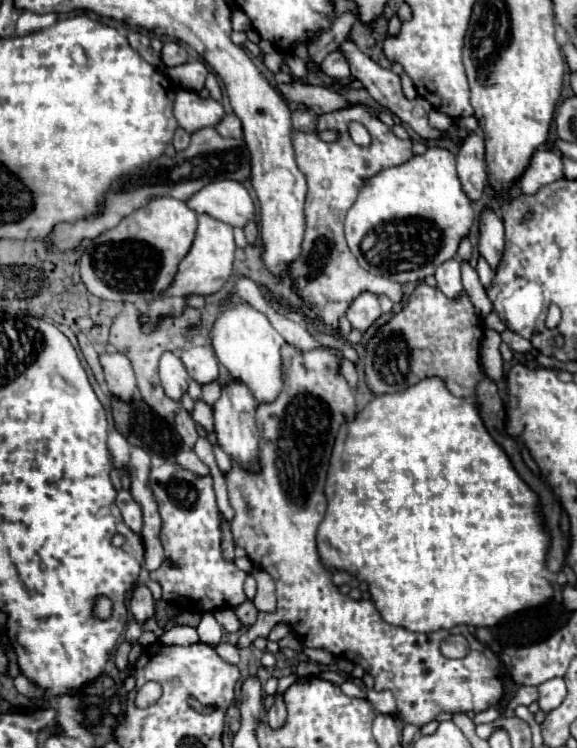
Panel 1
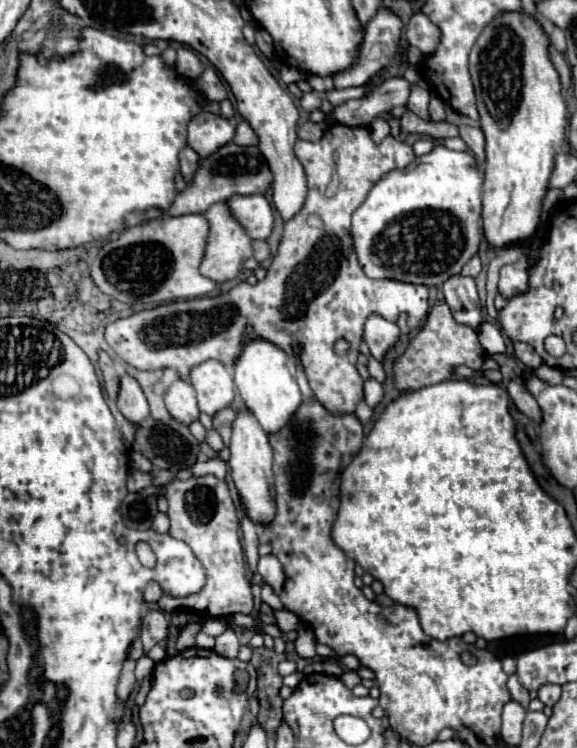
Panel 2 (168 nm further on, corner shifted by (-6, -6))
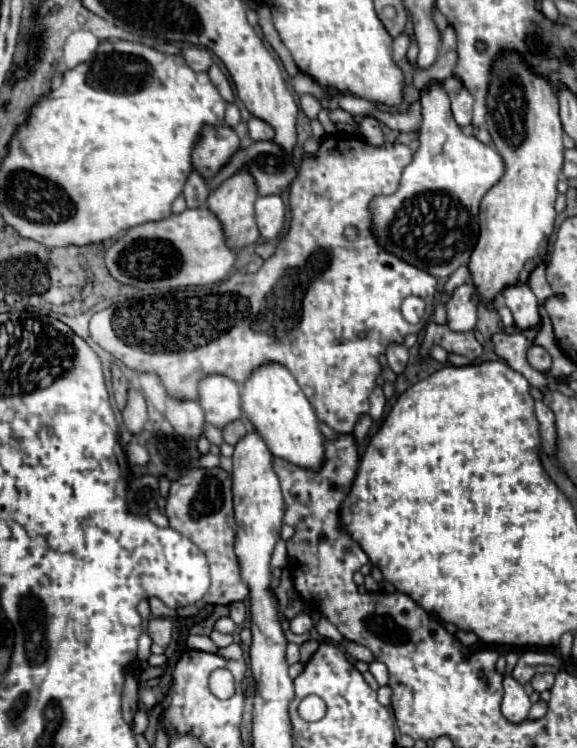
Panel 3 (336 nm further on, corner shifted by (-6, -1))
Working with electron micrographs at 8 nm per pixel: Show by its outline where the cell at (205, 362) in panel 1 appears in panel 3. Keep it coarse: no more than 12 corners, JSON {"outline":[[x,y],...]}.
{"outline":[[224,374],[198,382],[206,422],[240,418],[240,384]]}

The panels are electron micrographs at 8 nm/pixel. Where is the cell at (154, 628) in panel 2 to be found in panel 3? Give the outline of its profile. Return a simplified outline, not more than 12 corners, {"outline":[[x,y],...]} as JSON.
{"outline":[[152,618],[148,634],[166,648],[172,636],[170,618]]}

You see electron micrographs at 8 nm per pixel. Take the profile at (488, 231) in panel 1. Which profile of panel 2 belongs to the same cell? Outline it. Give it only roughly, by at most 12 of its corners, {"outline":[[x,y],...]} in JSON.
{"outline":[[518,267],[500,269],[504,299],[526,293],[528,273]]}

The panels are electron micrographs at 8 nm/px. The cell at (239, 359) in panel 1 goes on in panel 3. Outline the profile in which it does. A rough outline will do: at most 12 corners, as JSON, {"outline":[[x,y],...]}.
{"outline":[[258,366],[242,408],[274,456],[322,466],[316,414],[286,366]]}

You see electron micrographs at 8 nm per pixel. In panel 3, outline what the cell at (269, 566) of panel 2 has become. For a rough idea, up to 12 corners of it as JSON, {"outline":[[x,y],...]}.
{"outline":[[284,540],[276,542],[270,564],[284,568],[288,564]]}

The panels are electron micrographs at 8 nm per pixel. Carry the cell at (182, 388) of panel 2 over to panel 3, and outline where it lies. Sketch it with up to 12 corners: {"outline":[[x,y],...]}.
{"outline":[[166,398],[164,416],[186,438],[198,438],[204,416],[198,400]]}

